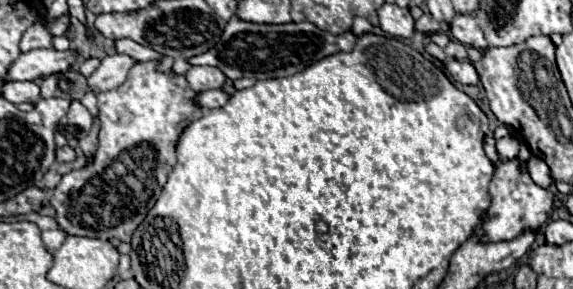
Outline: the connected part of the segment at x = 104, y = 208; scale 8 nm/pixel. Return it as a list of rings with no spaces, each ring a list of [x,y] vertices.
[[[156,61],[136,63],[120,87],[96,95],[100,113],[100,135],[94,159],[82,169],[66,173],[50,197],[50,205],[56,209],[56,221],[64,233],[96,239],[130,241],[134,229],[154,207],[162,185],[166,183],[168,171],[176,163],[176,143],[182,129],[190,121],[196,121],[204,115],[204,111],[192,103],[196,93],[188,87],[186,79],[174,77],[170,71],[158,73],[156,65]]]

